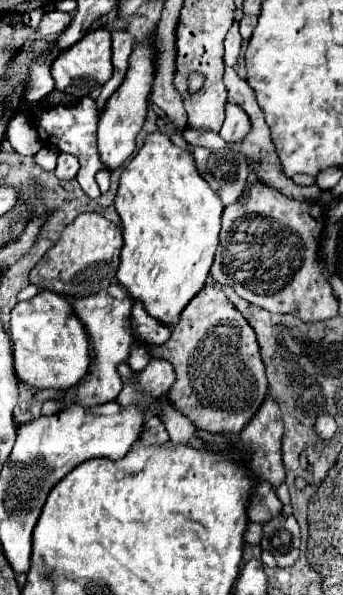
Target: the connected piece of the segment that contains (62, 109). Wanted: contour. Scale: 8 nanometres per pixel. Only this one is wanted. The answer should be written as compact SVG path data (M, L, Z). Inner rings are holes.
M86 96L74 106L56 106L56 108L48 108L48 110L40 110L36 104L30 104L30 112L36 118L36 130L38 130L40 142L44 146L58 146L60 152L74 154L80 162L80 172L78 172L76 180L80 182L82 190L90 198L98 198L100 190L98 190L94 176L104 164L102 164L98 148L96 148L96 128L98 128L98 118L100 118L100 110L98 110L96 100Z

